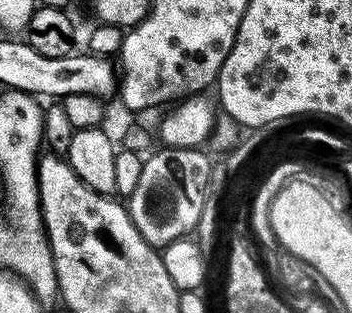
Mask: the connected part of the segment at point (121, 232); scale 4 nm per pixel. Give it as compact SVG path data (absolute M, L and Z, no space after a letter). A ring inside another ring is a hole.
M47 154L42 156L39 198L42 226L46 227L47 231L55 231L55 243L63 243L63 239L67 239L67 235L63 235L63 227L55 227L55 223L63 223L63 215L71 215L71 219L75 219L75 239L83 239L83 243L71 243L67 251L71 251L75 259L79 259L79 251L83 251L83 259L87 259L87 264L91 263L95 271L105 269L113 249L123 249L129 255L141 259L139 253L145 253L145 248L148 247L141 233L133 225L130 215L127 214L126 206L118 198L108 197L90 188L70 167L66 158L58 159L55 155ZM79 223L83 223L83 235L79 235ZM111 223L115 223L115 235L111 235L111 239L115 239L115 247L107 247L107 235L103 235L103 231L107 231ZM91 239L95 239L95 243L91 243Z

